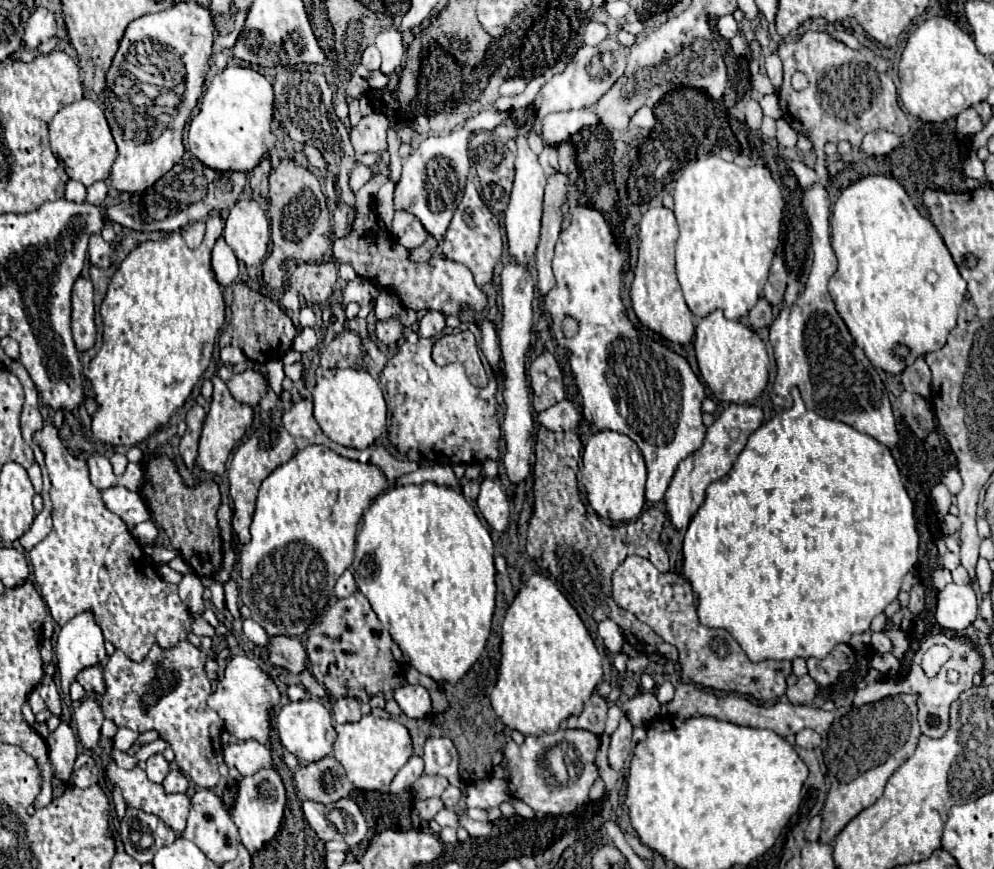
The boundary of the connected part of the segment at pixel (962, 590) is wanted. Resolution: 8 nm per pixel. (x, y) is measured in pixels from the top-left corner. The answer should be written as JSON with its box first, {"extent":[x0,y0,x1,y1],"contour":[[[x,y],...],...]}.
{"extent":[936,584,978,632],"contour":[[[948,584],[938,594],[938,606],[936,606],[936,622],[942,628],[962,632],[966,630],[978,614],[978,598],[970,584],[958,586]]]}

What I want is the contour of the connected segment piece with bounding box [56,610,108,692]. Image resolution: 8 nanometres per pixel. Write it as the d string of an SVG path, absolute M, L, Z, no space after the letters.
M92 610L74 616L66 626L60 628L56 638L56 658L64 692L68 692L70 682L78 674L78 668L96 666L108 660L104 636Z

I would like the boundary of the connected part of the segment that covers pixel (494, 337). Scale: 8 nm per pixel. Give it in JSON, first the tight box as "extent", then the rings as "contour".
{"extent":[486,318,502,374],"contour":[[[486,318],[486,360],[490,362],[490,366],[496,374],[502,374],[502,368],[500,368],[502,352],[500,352],[500,344],[498,344],[498,332],[494,328],[494,322],[488,318]]]}

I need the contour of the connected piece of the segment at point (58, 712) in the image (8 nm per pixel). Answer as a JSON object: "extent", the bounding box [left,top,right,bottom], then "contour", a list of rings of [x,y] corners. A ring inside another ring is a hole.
{"extent":[36,676,62,718],"contour":[[[44,676],[42,682],[40,682],[40,686],[36,690],[40,692],[42,700],[46,702],[50,714],[54,714],[54,716],[60,718],[62,716],[62,706],[60,706],[60,694],[58,694],[58,688],[56,688],[54,680],[50,676]]]}

